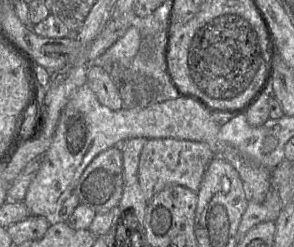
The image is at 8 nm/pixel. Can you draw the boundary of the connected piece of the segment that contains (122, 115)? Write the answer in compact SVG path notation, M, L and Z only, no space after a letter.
M163 83L160 88L153 91L153 103L146 107L135 106L133 108L122 108L111 110L99 102L95 93L89 85L82 85L70 98L62 109L58 124L56 126L52 142L48 150L40 157L40 167L36 176L31 181L25 198L23 200L30 215L53 217L62 203L71 195L88 164L101 152L113 147L120 146L124 141L135 138L174 138L202 142L209 145L216 156L224 157L239 173L248 202L261 203L265 201L271 190L271 172L262 166L258 166L242 158L237 149L227 144L220 138L220 127L202 107L192 100L171 97L162 102L155 102L156 95L164 90Z

